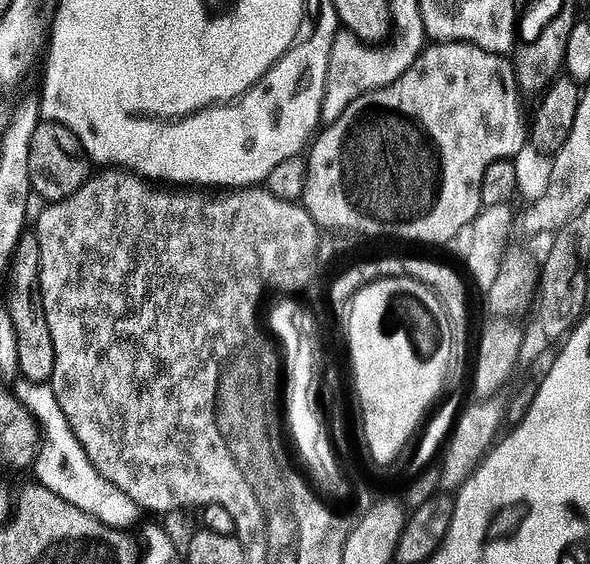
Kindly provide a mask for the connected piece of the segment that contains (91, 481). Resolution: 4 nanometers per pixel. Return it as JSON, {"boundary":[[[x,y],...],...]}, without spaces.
{"boundary":[[[24,388],[26,389],[17,390],[16,396],[21,404],[33,414],[44,436],[35,461],[35,480],[48,491],[52,491],[54,495],[62,497],[82,512],[94,516],[102,524],[114,529],[131,530],[137,523],[138,517],[141,517],[142,511],[126,493],[107,482],[94,467],[84,447],[74,435],[52,388]]]}

